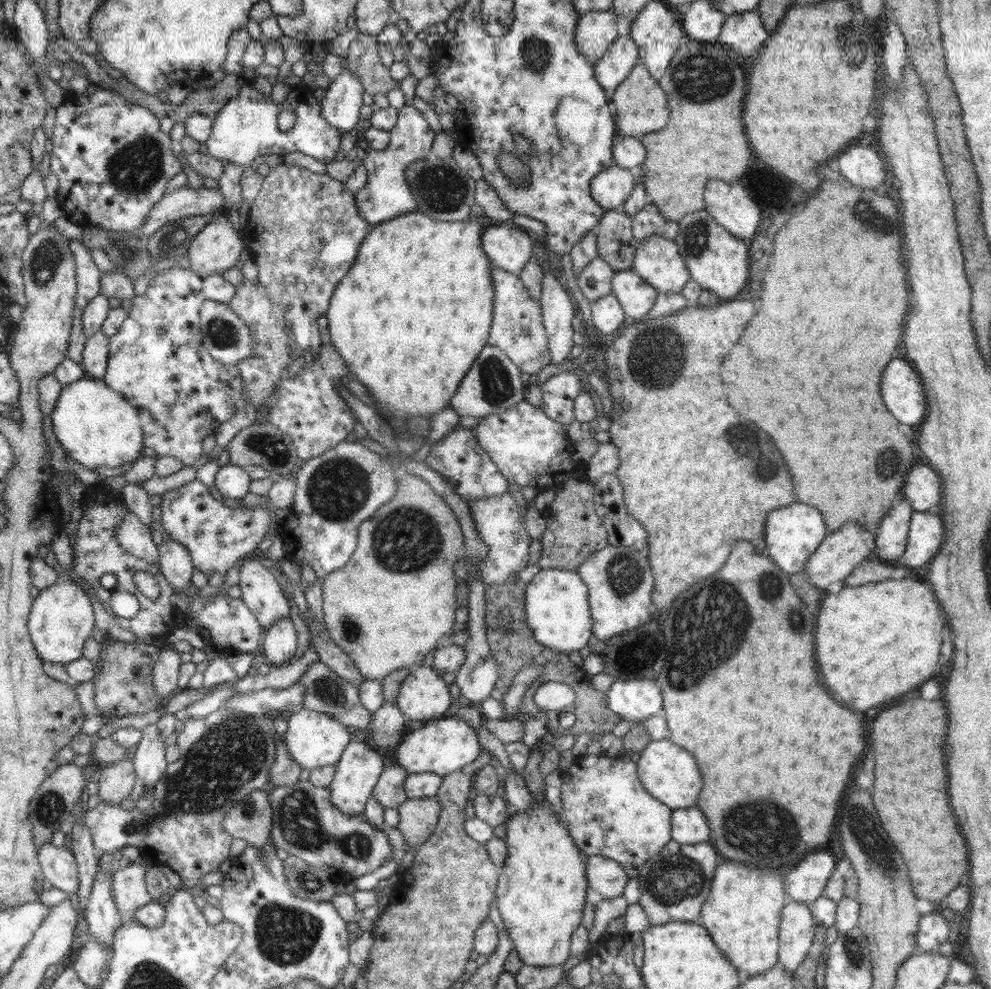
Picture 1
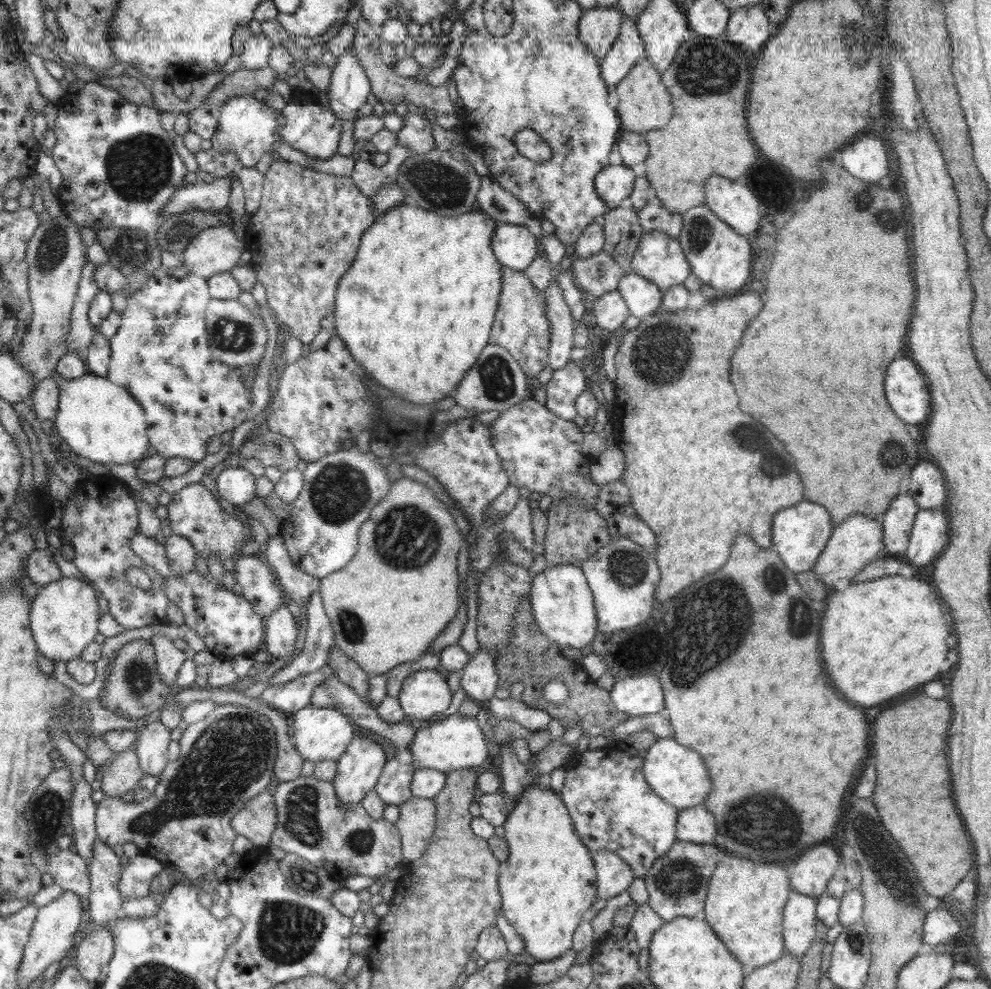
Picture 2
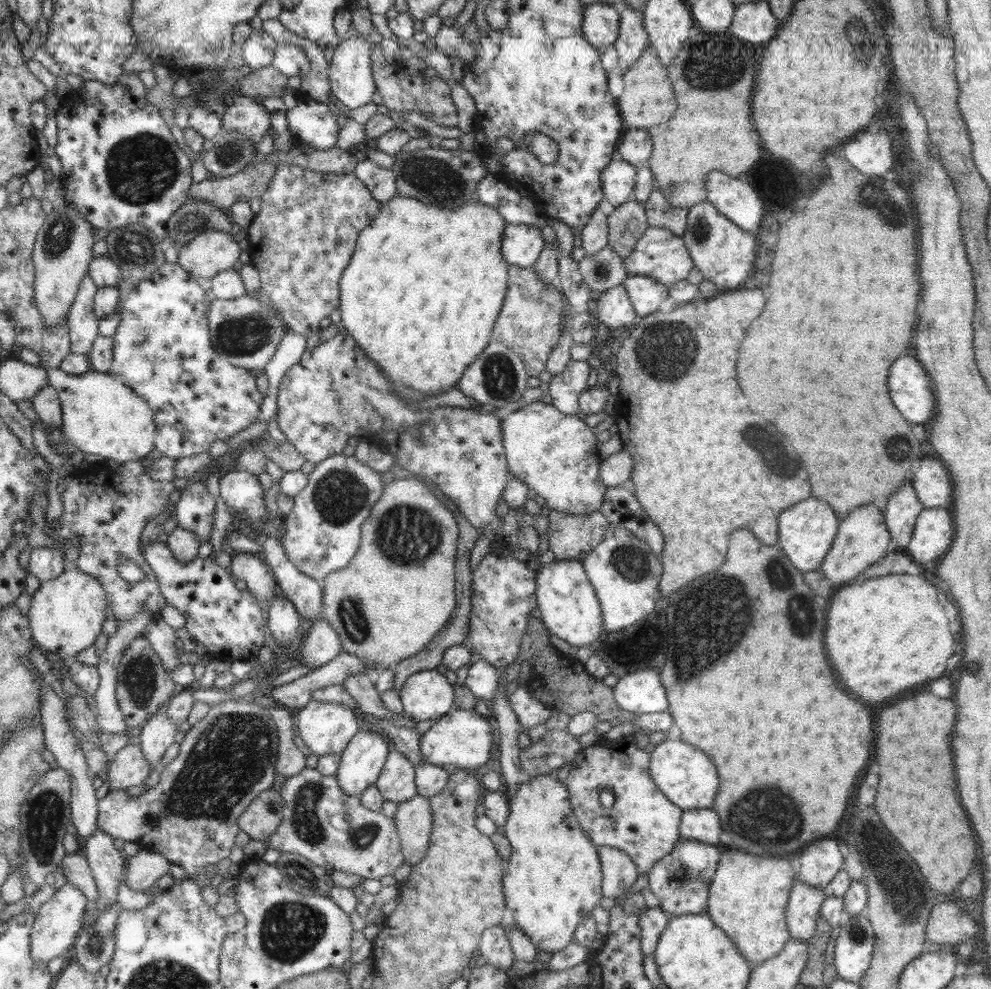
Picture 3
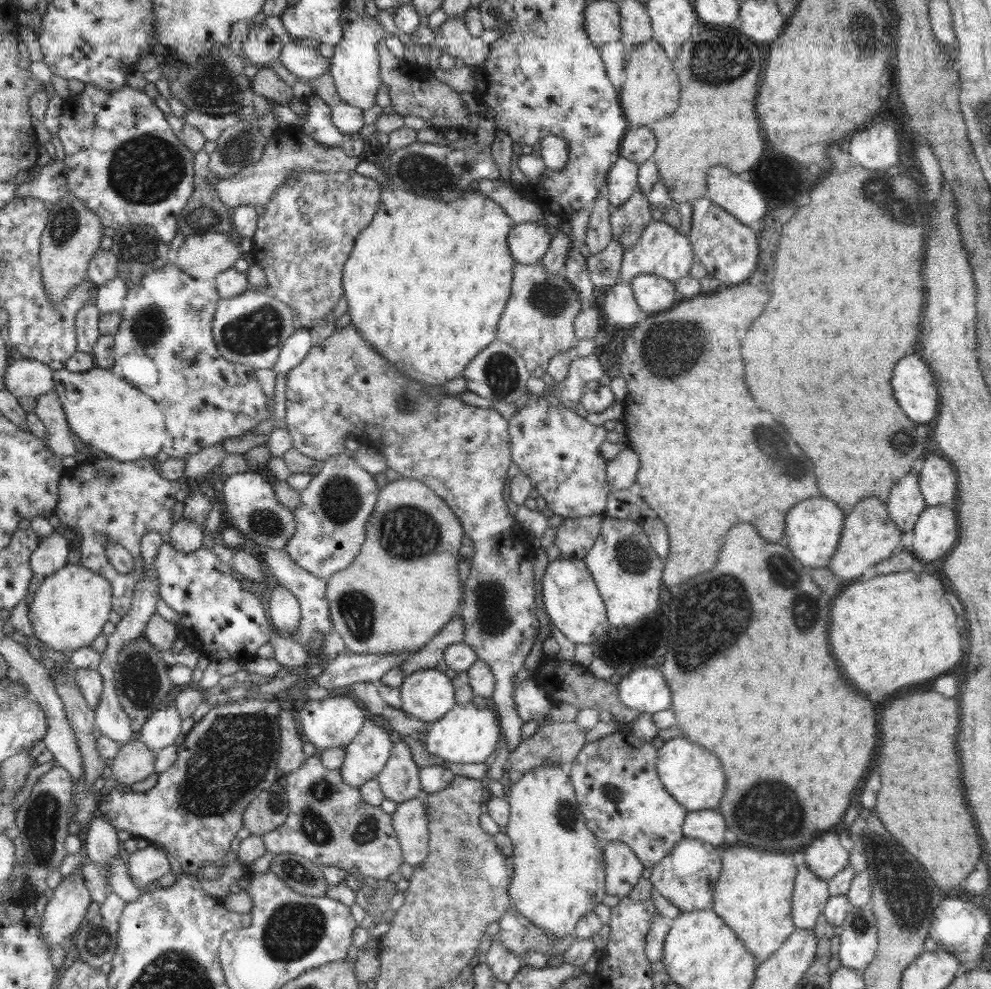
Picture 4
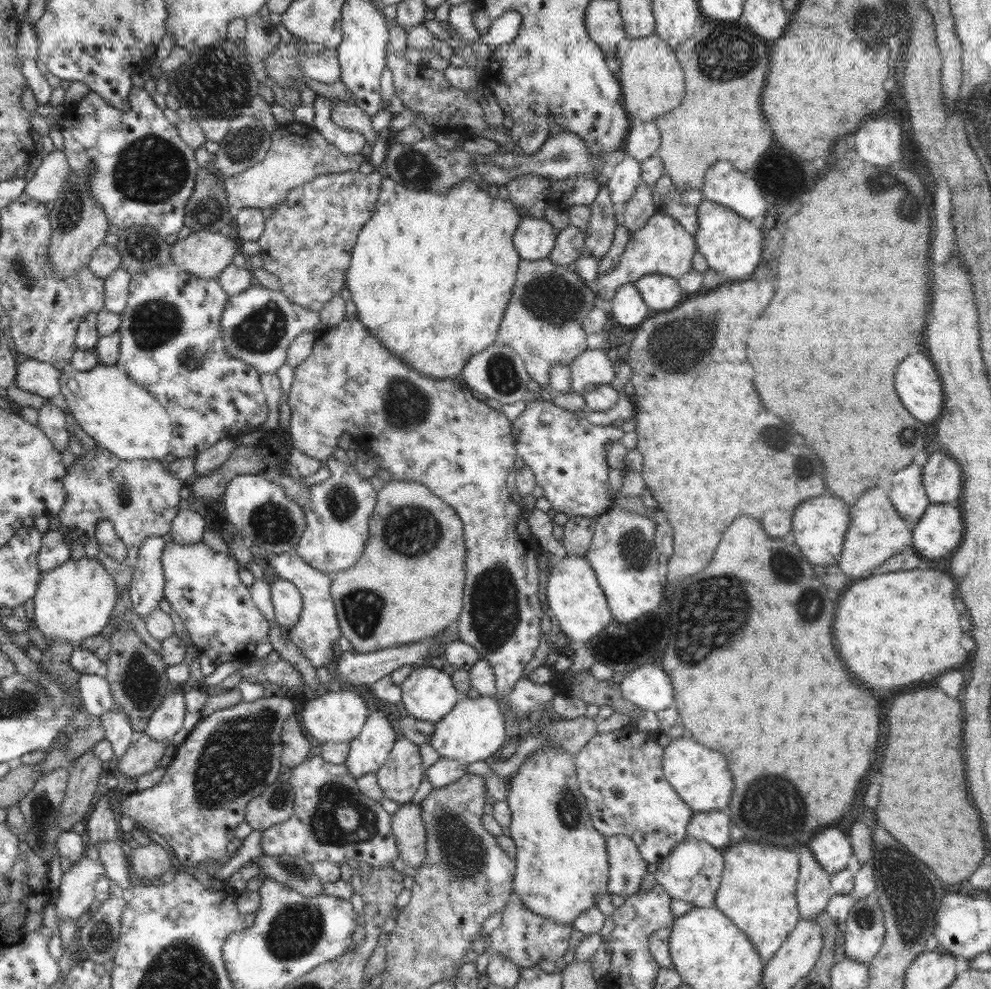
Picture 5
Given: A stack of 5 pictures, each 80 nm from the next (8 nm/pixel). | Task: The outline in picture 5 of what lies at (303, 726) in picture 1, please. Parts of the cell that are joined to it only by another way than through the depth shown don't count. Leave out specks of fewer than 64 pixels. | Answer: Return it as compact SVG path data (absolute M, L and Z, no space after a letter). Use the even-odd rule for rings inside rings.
M341 689L306 702L298 717L301 718L302 726L308 735L322 746L330 742L350 743L362 731L370 713L362 695L354 690Z

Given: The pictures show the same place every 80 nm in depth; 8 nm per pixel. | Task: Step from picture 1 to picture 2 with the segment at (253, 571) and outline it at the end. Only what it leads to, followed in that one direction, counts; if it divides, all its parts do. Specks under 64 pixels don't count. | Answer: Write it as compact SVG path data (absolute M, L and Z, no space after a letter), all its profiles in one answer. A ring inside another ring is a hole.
M260 555L235 557L235 577L242 587L242 595L260 617L270 617L278 607L287 604L272 569Z

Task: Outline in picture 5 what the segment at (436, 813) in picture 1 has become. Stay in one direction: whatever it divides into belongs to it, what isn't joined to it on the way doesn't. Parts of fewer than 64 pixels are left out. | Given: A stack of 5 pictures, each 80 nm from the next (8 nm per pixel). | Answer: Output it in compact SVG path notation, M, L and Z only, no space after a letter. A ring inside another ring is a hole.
M412 802L402 804L391 815L391 827L400 858L414 868L422 866L427 857L427 836L421 819L421 806Z

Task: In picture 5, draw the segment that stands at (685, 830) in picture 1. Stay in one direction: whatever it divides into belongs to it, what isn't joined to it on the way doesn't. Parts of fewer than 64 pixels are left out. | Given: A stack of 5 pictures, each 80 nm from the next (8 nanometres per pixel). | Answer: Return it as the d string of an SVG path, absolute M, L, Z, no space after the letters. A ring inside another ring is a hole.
M695 811L687 826L689 837L708 842L719 850L730 840L731 818L728 811Z

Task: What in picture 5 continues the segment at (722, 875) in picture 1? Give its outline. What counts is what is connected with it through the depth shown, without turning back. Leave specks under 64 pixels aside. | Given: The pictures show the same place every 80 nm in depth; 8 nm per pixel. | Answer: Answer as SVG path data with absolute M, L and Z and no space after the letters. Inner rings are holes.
M756 842L726 846L722 853L723 874L714 906L749 938L762 962L767 963L801 919L795 895L799 856Z

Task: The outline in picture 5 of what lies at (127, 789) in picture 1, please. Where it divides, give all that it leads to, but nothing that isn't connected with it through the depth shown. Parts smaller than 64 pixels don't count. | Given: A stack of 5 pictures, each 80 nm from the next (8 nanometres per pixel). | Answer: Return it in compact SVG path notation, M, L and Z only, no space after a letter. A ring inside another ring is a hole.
M142 732L136 736L135 742L132 742L132 746L124 753L124 756L118 758L118 770L128 776L133 783L137 777L148 774L157 767L164 750L170 745L173 745L172 742L152 741Z

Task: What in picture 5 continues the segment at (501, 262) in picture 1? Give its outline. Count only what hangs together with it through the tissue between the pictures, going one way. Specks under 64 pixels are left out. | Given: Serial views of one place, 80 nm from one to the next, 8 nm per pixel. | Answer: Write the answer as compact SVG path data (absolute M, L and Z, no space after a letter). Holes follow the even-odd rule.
M522 216L513 234L513 243L520 259L540 260L554 250L554 228L545 219Z

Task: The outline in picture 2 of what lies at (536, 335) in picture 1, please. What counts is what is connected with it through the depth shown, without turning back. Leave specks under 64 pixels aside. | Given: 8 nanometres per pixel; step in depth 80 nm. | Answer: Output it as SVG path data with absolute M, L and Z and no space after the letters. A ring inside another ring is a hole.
M503 267L501 293L489 342L505 348L528 377L536 379L538 373L549 366L550 323L547 317L545 294L528 280L520 270Z

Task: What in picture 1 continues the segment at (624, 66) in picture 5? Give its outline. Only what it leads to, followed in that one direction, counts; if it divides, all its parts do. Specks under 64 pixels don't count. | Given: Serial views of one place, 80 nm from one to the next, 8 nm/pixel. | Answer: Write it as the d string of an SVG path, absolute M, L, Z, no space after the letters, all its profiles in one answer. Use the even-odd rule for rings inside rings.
M641 63L610 93L610 101L616 105L617 130L623 136L642 139L645 134L664 129L668 124L670 107L666 93L659 85L659 81L650 76L648 69Z

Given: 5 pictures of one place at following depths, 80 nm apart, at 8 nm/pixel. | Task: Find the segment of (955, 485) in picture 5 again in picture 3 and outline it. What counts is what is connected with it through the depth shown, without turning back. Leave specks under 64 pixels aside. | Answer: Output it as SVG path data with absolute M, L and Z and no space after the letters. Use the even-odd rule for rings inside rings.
M924 457L914 468L914 478L911 483L918 500L925 509L952 507L951 475L941 460Z

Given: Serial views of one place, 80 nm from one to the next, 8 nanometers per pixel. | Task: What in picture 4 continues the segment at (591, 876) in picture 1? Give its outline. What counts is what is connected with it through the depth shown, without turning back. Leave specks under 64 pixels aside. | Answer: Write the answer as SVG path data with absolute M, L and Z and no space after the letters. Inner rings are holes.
M604 841L602 850L606 870L606 894L620 898L628 896L642 878L643 864L622 841Z

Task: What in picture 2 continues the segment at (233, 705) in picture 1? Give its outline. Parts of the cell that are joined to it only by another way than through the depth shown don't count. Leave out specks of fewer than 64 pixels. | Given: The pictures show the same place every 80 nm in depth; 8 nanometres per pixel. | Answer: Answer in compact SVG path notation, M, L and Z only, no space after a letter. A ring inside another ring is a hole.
M330 665L320 668L311 674L298 677L298 679L286 684L274 684L267 687L260 695L262 704L289 715L308 706L314 687L330 680L334 675L334 669Z

